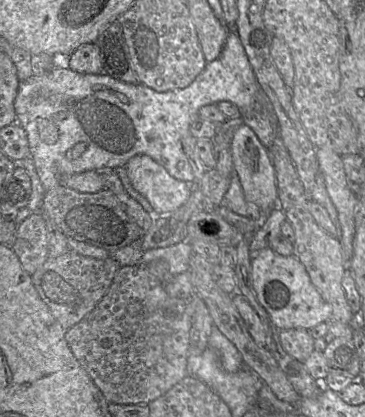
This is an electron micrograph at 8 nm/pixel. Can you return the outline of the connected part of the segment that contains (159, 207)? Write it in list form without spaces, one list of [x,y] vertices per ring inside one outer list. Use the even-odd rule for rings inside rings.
[[[136,155],[126,163],[125,168],[133,188],[148,200],[160,216],[178,210],[191,196],[192,183],[175,179],[149,156]]]

